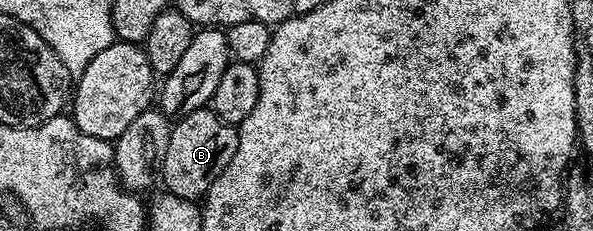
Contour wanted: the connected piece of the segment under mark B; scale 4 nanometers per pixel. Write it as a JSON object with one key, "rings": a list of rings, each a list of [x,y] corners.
{"rings":[[[211,108],[193,110],[190,114],[180,115],[172,123],[167,140],[167,156],[163,156],[161,161],[159,178],[162,183],[165,181],[164,189],[175,195],[176,198],[204,199],[211,184],[223,172],[223,168],[227,168],[227,164],[231,164],[231,156],[235,156],[236,147],[237,127],[228,126]]]}

